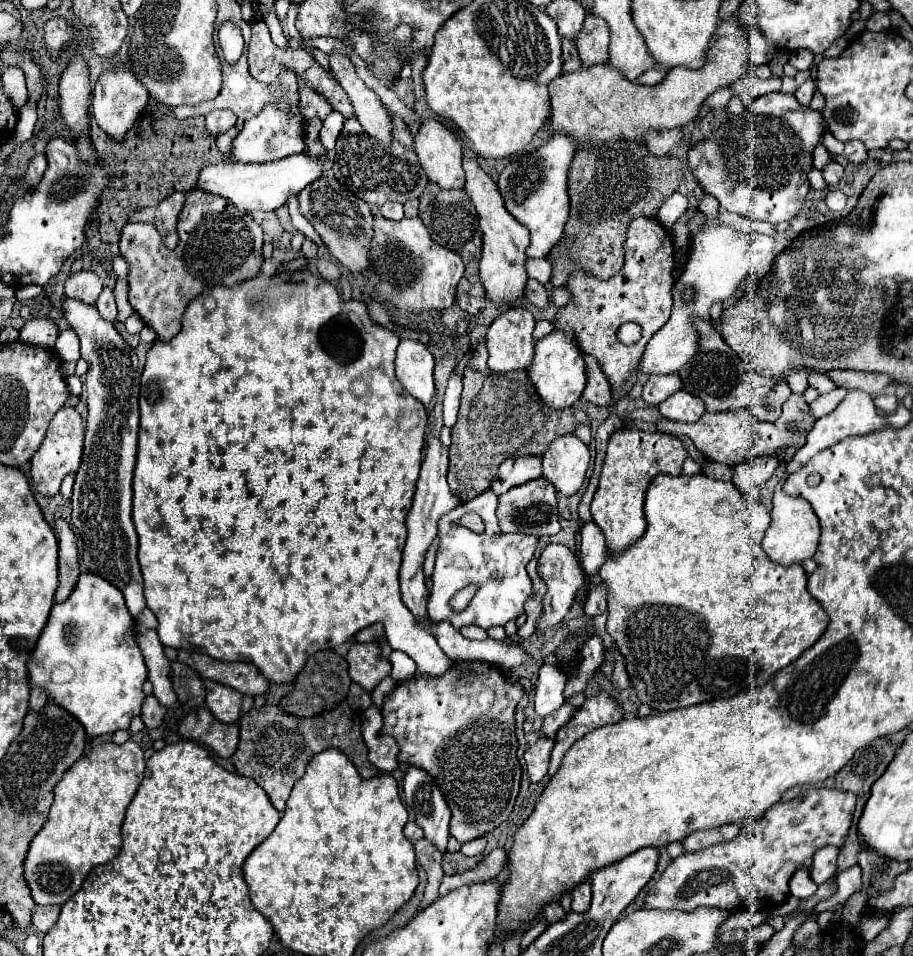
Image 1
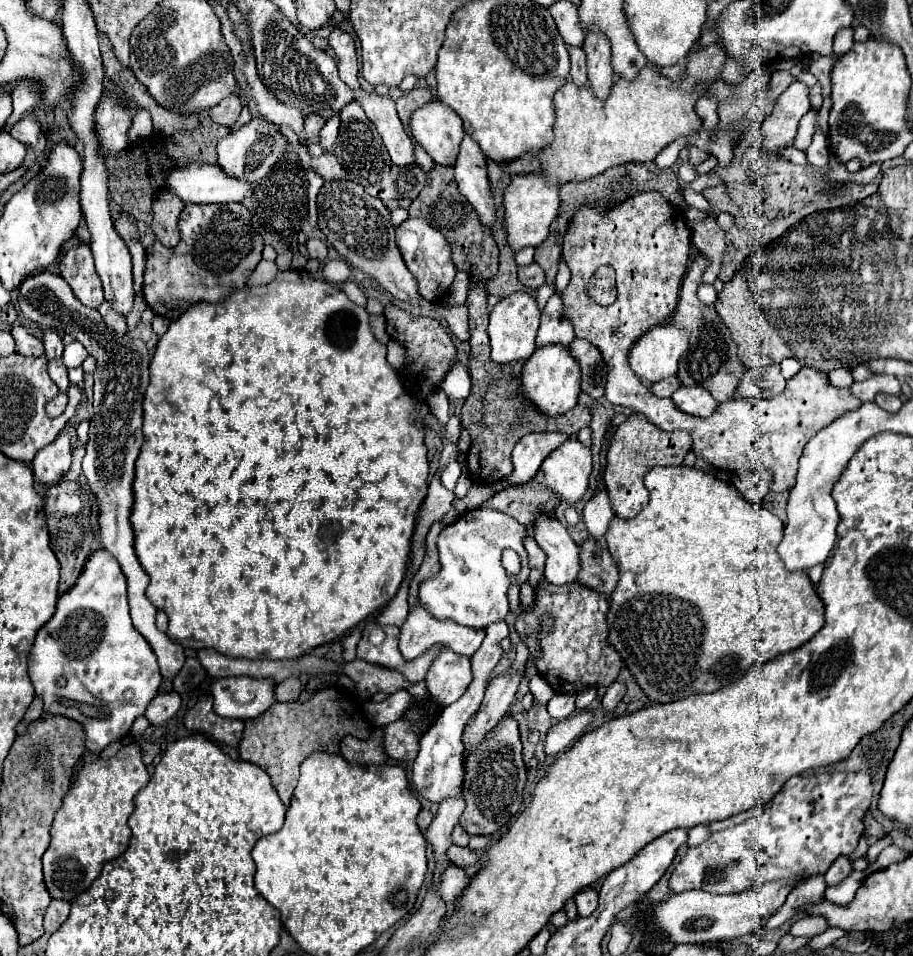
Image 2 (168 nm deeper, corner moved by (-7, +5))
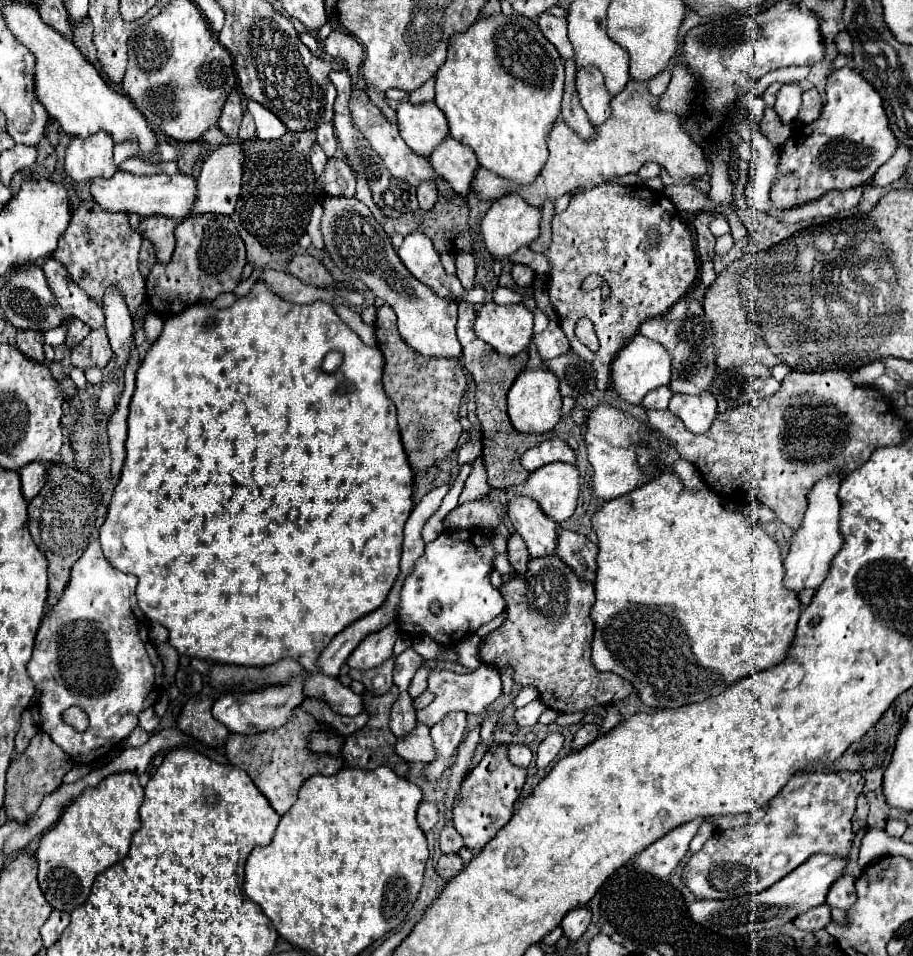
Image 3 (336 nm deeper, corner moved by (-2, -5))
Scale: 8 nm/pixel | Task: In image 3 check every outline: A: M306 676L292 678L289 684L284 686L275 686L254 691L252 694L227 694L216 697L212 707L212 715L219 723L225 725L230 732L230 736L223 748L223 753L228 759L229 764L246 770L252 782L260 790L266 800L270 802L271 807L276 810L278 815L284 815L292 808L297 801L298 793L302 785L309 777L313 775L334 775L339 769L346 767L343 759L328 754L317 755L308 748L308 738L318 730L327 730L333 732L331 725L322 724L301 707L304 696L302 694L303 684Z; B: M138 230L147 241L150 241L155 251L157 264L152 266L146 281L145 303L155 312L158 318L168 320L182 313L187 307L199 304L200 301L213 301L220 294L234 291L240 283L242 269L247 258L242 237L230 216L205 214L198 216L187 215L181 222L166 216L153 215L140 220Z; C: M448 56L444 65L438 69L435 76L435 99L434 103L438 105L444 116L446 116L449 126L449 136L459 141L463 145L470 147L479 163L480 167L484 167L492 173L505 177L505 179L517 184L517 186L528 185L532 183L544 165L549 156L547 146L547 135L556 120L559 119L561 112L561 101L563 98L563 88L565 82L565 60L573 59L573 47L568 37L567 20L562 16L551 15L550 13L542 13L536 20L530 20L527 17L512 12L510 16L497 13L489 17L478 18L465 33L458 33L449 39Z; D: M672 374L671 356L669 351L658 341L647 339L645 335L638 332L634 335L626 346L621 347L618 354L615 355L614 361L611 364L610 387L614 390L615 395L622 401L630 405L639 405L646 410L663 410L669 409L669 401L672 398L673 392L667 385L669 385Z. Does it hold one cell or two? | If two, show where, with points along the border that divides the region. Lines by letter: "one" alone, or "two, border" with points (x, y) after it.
A: two, border (300, 706), (281, 727), (250, 735), (230, 732)
B: two, border (179, 222), (174, 229), (174, 247), (171, 259), (165, 264), (157, 264)
C: two, border (536, 20), (538, 30), (564, 60)
D: two, border (666, 386), (658, 386), (650, 390), (641, 400), (641, 403)

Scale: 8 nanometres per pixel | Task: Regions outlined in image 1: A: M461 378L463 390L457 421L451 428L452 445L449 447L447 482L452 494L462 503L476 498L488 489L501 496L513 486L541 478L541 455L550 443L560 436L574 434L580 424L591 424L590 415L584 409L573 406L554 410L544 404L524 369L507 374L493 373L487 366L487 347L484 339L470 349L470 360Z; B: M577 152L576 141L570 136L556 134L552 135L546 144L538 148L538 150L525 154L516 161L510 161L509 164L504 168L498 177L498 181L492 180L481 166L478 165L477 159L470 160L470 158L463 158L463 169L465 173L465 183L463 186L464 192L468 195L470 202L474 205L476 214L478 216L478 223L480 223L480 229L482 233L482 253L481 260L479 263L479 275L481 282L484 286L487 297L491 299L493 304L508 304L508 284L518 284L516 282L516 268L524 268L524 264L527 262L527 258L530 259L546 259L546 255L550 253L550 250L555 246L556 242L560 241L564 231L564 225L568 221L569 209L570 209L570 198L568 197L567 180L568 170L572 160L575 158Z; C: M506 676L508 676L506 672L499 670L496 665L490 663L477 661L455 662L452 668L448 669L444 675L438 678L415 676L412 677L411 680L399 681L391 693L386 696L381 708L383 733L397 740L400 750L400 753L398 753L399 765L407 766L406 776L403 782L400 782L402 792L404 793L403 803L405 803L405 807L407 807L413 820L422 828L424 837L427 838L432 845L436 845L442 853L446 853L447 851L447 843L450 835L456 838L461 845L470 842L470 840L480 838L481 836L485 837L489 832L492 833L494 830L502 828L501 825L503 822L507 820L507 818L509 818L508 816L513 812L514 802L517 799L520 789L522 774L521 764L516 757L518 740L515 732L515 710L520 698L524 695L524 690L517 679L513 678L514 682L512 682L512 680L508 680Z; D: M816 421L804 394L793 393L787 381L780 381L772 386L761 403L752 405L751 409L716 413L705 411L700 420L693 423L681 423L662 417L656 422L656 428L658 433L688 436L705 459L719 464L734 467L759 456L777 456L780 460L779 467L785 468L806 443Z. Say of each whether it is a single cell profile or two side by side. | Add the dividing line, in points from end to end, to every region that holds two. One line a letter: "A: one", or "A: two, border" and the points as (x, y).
A: two, border (540, 455), (529, 454), (508, 457), (497, 468), (495, 477), (490, 484), (491, 488)
B: two, border (497, 181), (496, 187), (505, 209), (528, 231), (529, 243), (525, 250), (527, 257)
C: two, border (406, 765), (419, 766), (438, 784), (451, 812), (448, 825), (450, 834)
D: two, border (793, 393), (781, 404), (779, 415), (774, 420), (762, 420), (751, 409)

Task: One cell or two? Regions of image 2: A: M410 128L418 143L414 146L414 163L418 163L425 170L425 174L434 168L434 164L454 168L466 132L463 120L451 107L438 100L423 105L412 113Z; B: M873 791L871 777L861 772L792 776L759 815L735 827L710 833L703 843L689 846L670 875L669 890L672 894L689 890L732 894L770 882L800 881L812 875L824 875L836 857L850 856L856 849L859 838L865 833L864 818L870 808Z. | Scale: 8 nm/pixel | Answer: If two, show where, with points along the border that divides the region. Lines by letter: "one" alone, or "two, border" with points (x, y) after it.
A: two, border (418, 143), (426, 153), (434, 163)
B: one

